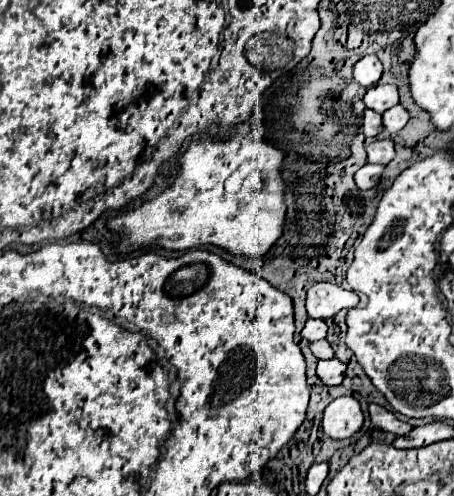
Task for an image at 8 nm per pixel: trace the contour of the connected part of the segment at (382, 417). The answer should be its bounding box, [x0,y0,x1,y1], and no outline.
[368,403,412,435]

